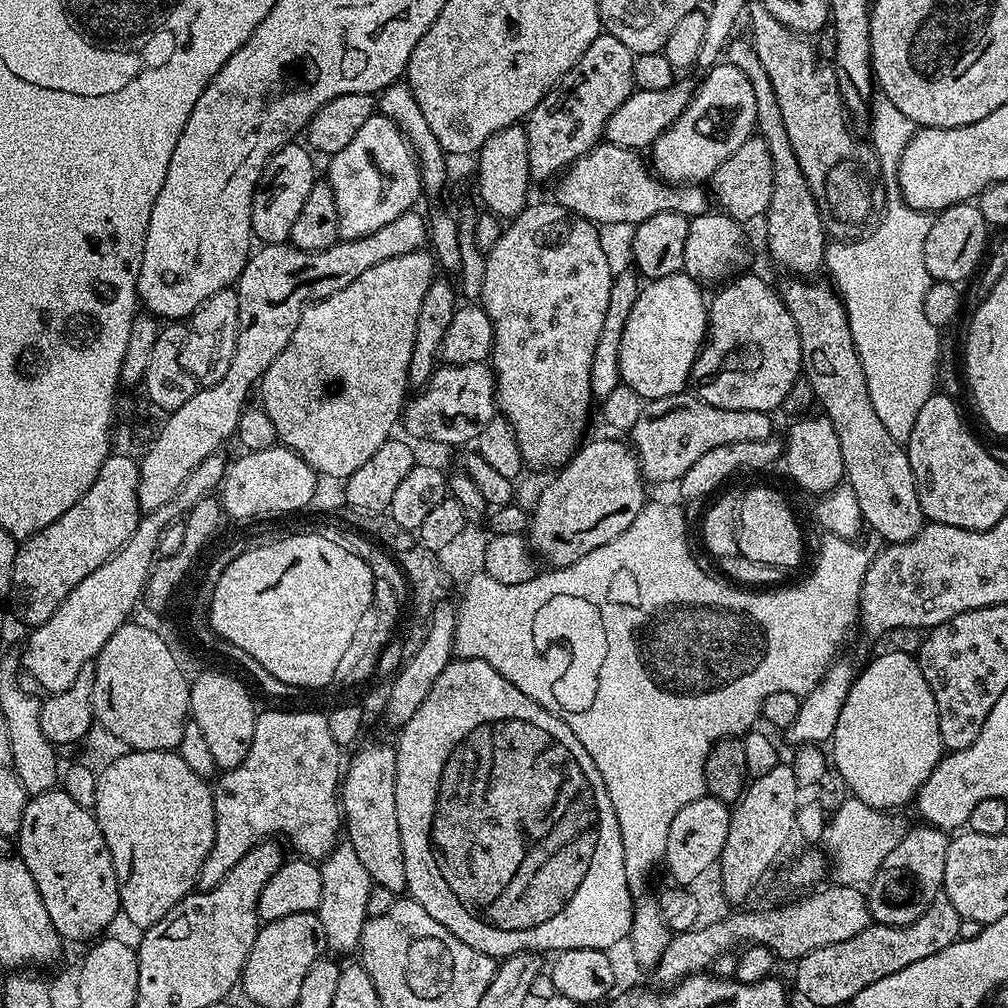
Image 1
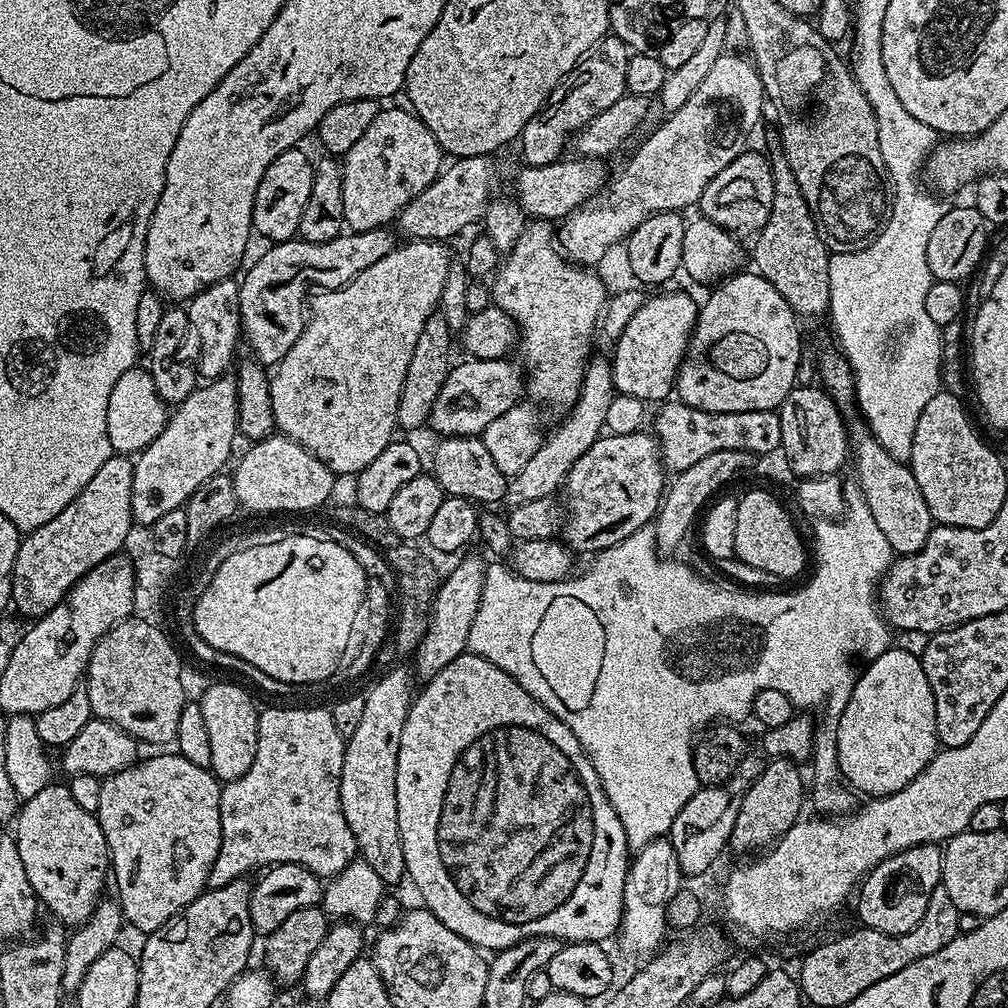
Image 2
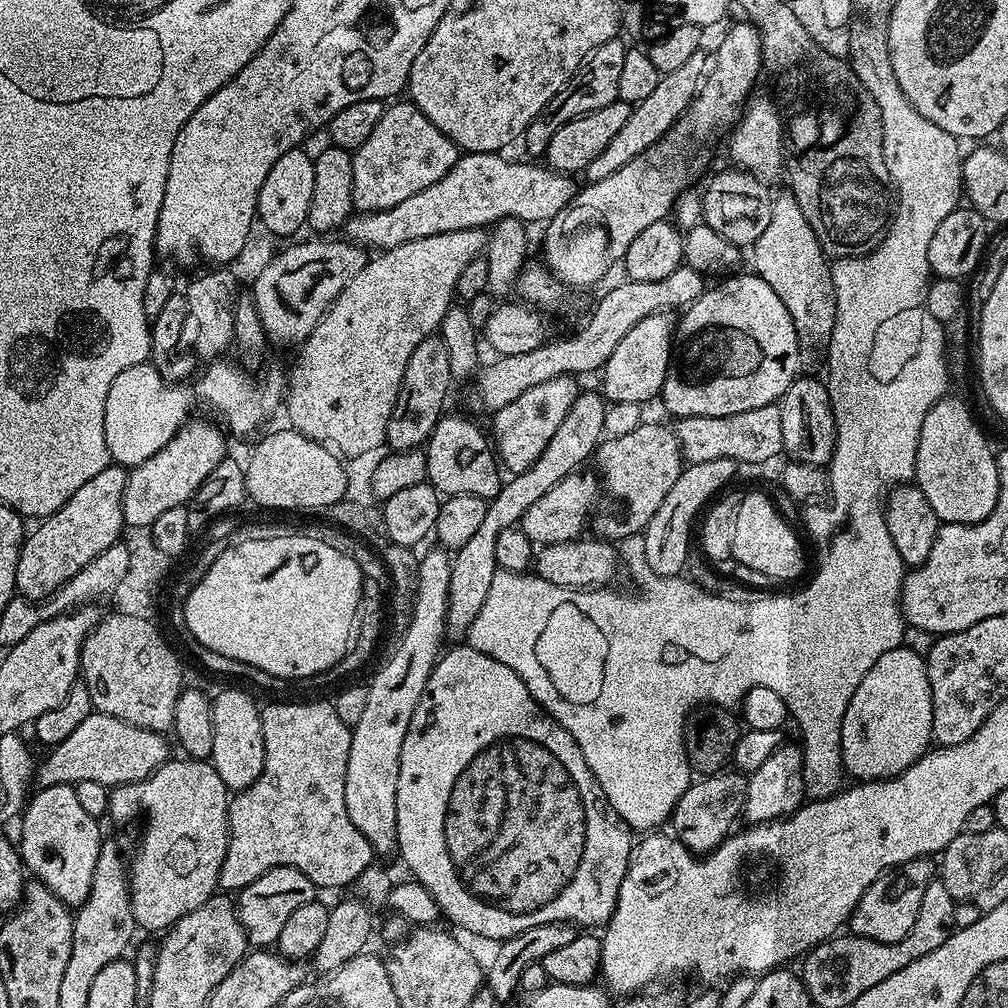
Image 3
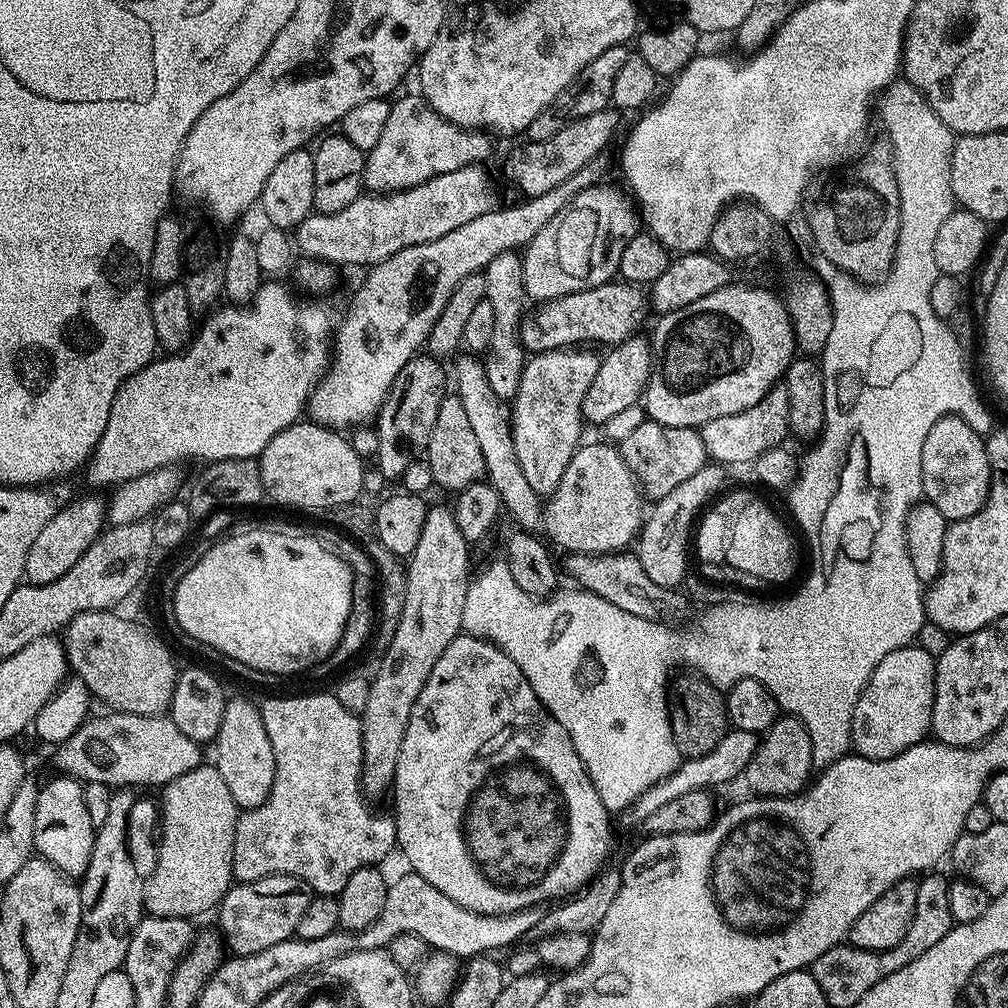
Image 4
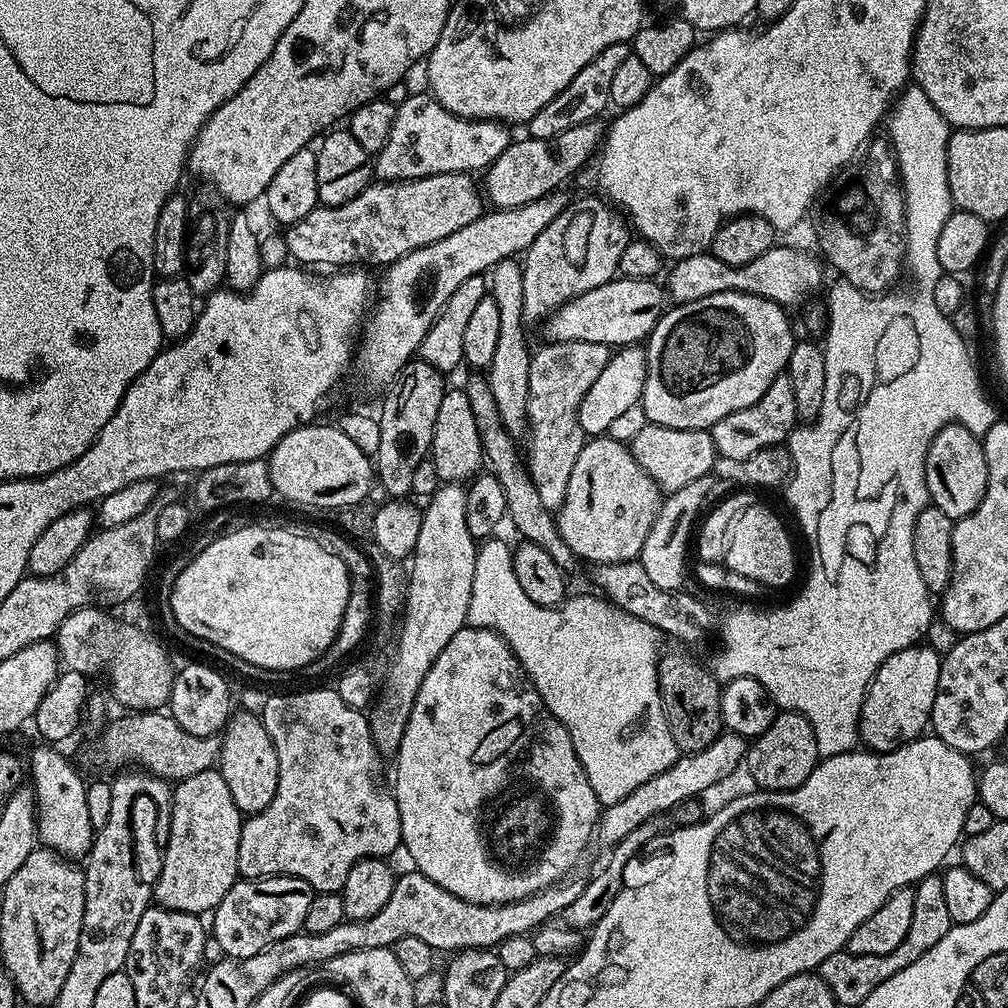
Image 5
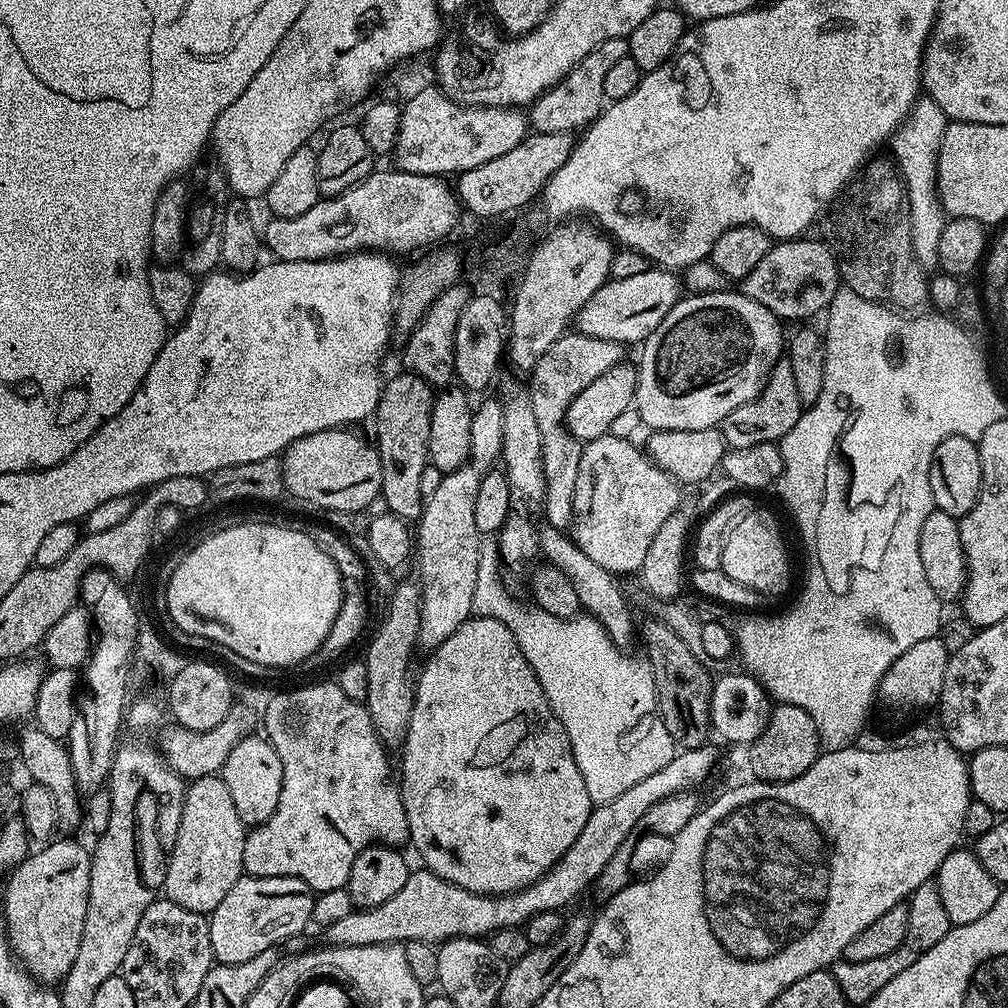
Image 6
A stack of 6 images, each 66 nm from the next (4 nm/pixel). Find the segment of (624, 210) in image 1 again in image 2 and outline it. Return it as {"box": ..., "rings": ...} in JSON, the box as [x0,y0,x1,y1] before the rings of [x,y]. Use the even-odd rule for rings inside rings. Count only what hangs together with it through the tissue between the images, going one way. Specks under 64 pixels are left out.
{"box":[515,156,610,222],"rings":[[[580,156],[576,160],[561,158],[553,164],[537,168],[521,167],[516,176],[515,199],[529,217],[549,222],[563,221],[575,208],[581,208],[605,191],[610,180],[610,172],[603,159]]]}

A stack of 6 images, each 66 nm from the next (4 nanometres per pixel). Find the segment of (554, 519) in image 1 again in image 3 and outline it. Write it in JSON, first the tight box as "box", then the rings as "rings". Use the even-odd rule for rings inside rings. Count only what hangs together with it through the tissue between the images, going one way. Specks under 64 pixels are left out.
{"box":[594,422,682,542],"rings":[[[642,422],[630,430],[630,434],[622,434],[622,438],[607,437],[594,453],[603,491],[607,495],[609,492],[612,496],[628,496],[628,512],[624,508],[608,508],[605,512],[595,513],[595,535],[609,542],[622,542],[627,536],[643,533],[682,471],[680,443],[675,431],[671,427],[648,423]]]}

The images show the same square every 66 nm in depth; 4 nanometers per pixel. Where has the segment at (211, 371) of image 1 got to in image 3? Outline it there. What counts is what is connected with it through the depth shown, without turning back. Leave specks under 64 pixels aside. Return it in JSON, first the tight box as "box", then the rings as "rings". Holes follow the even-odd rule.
{"box":[181,270,236,362],"rings":[[[208,270],[201,276],[196,276],[188,284],[188,313],[185,325],[182,326],[181,349],[192,347],[196,356],[201,356],[204,362],[211,362],[223,357],[229,351],[234,340],[234,314],[236,313],[236,280],[228,270]]]}

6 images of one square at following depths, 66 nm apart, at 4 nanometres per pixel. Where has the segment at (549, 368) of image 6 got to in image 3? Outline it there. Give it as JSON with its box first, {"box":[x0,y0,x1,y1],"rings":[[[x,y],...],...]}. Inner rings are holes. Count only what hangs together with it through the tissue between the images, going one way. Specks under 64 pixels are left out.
{"box":[490,374,578,474],"rings":[[[565,374],[555,376],[552,380],[541,384],[535,384],[530,390],[526,390],[518,398],[514,398],[514,402],[510,402],[510,406],[502,406],[491,417],[492,432],[490,428],[490,436],[494,441],[494,451],[499,463],[507,471],[509,468],[509,473],[519,474],[530,466],[534,466],[534,462],[542,454],[542,450],[546,450],[550,438],[554,438],[554,430],[558,430],[558,426],[562,426],[562,418],[566,418],[566,414],[578,394],[578,387],[576,388],[576,384],[572,380],[575,379],[571,375]]]}

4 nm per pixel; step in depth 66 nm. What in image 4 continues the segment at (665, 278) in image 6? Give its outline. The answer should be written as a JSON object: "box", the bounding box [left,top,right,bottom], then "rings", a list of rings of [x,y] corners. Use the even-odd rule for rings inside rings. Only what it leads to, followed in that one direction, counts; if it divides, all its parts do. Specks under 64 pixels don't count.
{"box":[518,282,638,354],"rings":[[[609,282],[591,288],[582,290],[574,294],[559,296],[556,300],[546,300],[529,307],[520,318],[518,327],[519,343],[523,345],[525,353],[539,354],[541,352],[559,352],[561,350],[571,349],[573,346],[582,346],[586,340],[602,340],[614,346],[623,342],[633,335],[636,324],[636,310],[638,300],[633,285],[628,282]]]}

